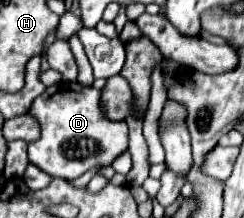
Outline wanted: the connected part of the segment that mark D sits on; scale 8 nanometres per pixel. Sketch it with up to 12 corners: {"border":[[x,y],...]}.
{"border":[[61,81],[33,99],[33,165],[73,181],[127,149],[95,87]]}

